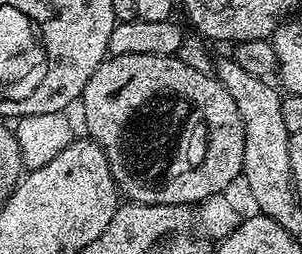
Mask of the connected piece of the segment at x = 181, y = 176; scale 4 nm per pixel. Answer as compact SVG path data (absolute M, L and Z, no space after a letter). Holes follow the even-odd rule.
M176 54L109 55L91 73L91 81L87 81L79 100L80 107L85 114L88 138L103 149L118 192L130 203L200 205L212 195L228 192L236 179L238 182L241 170L233 167L233 159L237 159L237 151L243 151L245 140L245 123L239 117L239 105L235 105L231 93L223 89L216 77L183 65ZM207 131L217 131L217 159L201 159L201 147L193 147L193 139L201 139Z

